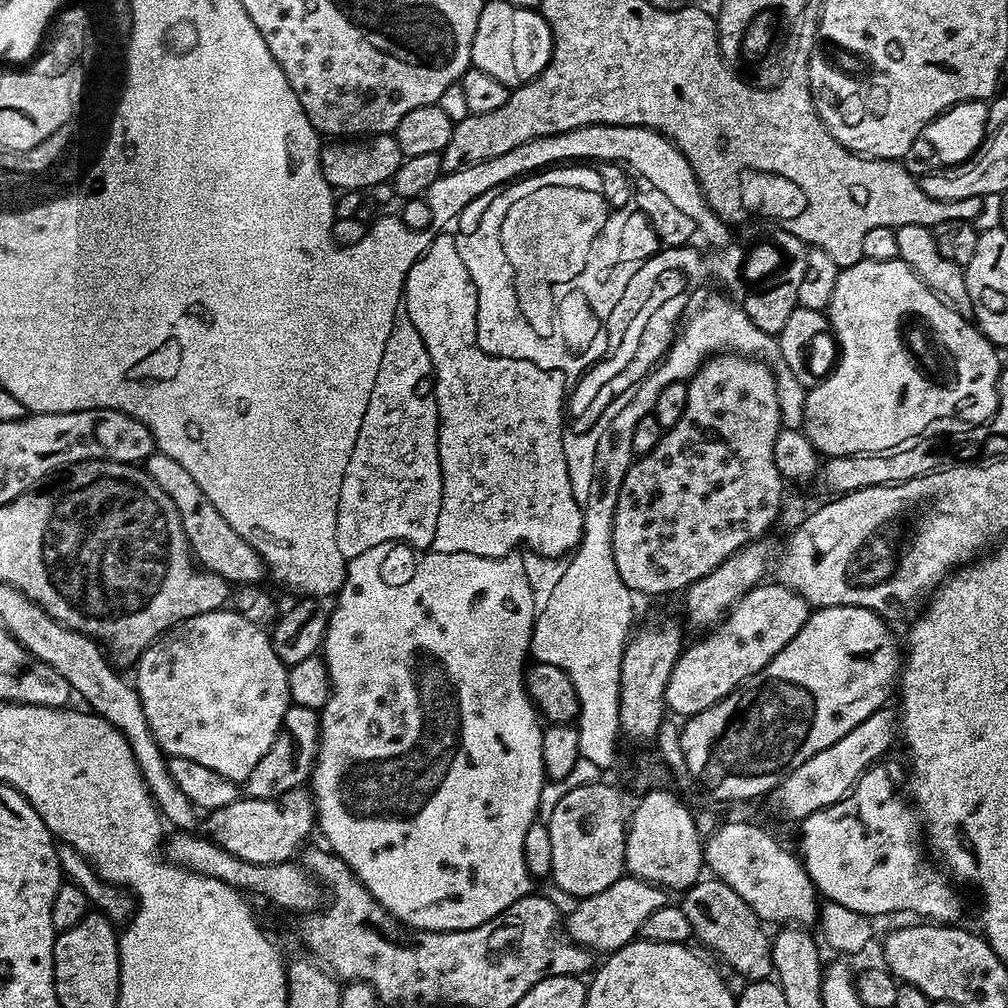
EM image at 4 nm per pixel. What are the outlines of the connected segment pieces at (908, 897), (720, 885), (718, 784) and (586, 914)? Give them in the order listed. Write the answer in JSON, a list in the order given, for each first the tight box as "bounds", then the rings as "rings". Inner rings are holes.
[{"bounds":[798,767,960,924],"rings":[[[880,767],[869,768],[856,781],[855,788],[838,802],[804,817],[799,825],[798,852],[809,878],[825,901],[832,901],[869,918],[888,916],[891,912],[913,912],[916,915],[913,917],[938,924],[959,921],[956,919],[960,916],[960,904],[956,901],[955,890],[948,885],[949,877],[924,857],[922,821],[915,807],[905,797],[904,801],[896,796],[896,784],[891,774]]]},{"bounds":[678,878,773,981],"rings":[[[701,878],[696,881],[695,884],[692,885],[691,888],[687,889],[683,893],[684,901],[679,901],[678,907],[686,914],[687,920],[690,921],[690,926],[692,927],[693,937],[698,941],[701,940],[702,943],[705,944],[706,947],[709,948],[712,952],[717,952],[718,955],[721,956],[722,959],[725,960],[726,963],[729,964],[730,967],[733,968],[734,971],[737,972],[740,976],[745,976],[745,981],[755,981],[755,980],[767,980],[769,977],[773,975],[772,970],[772,941],[770,939],[769,929],[766,927],[765,921],[760,920],[758,918],[758,914],[754,914],[754,910],[750,910],[750,906],[746,906],[746,902],[742,902],[742,898],[738,894],[738,890],[734,890],[729,886],[724,880],[718,880],[715,878]]]},{"bounds":[680,606,902,800],"rings":[[[830,606],[829,608],[817,608],[809,615],[808,621],[798,630],[798,634],[787,644],[781,652],[774,654],[774,658],[765,668],[758,670],[758,674],[751,676],[745,684],[741,684],[726,698],[714,702],[706,710],[698,714],[687,717],[680,728],[680,740],[682,752],[686,758],[686,766],[689,767],[689,777],[696,779],[708,792],[713,792],[720,800],[752,800],[755,796],[767,797],[773,788],[783,782],[802,762],[814,758],[818,750],[826,750],[826,746],[834,746],[838,738],[850,734],[858,722],[866,722],[879,710],[889,703],[888,695],[893,695],[898,684],[898,677],[902,667],[902,644],[896,641],[896,636],[888,628],[883,616],[877,612],[871,612],[869,608],[859,608],[858,606]]]},{"bounds":[566,874,666,954],"rings":[[[627,874],[621,876],[618,882],[614,882],[606,890],[602,890],[593,896],[585,896],[579,901],[580,904],[572,913],[566,916],[566,931],[568,939],[573,940],[575,944],[580,944],[583,948],[587,948],[593,954],[611,954],[624,948],[627,944],[639,937],[642,930],[642,922],[646,922],[646,918],[650,918],[650,914],[654,914],[654,910],[662,910],[662,906],[666,902],[665,889],[660,888],[656,884],[647,884],[646,881],[640,880],[636,876]]]}]

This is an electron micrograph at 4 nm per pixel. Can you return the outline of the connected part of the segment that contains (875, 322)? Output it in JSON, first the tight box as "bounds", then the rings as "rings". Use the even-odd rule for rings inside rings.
{"bounds":[802,258,1002,457],"rings":[[[897,258],[890,262],[874,262],[873,260],[863,259],[859,260],[854,266],[843,269],[838,282],[834,286],[834,294],[831,302],[828,303],[826,312],[830,317],[831,331],[834,336],[836,332],[836,340],[840,343],[840,361],[837,362],[836,369],[825,380],[823,377],[816,387],[809,391],[806,398],[806,414],[804,415],[804,427],[802,429],[808,441],[815,446],[821,457],[849,456],[850,454],[862,454],[863,452],[890,452],[892,449],[900,447],[901,444],[907,444],[915,440],[917,436],[923,436],[933,426],[955,417],[959,413],[956,411],[960,407],[964,407],[962,416],[968,422],[990,420],[992,415],[996,413],[996,407],[1000,401],[998,385],[1002,371],[1000,356],[996,353],[999,352],[997,345],[990,343],[969,317],[958,314],[945,300],[935,296],[926,286],[926,282],[922,282],[918,278],[918,274],[914,274],[914,270],[910,270],[910,266],[906,266],[904,260]]]}

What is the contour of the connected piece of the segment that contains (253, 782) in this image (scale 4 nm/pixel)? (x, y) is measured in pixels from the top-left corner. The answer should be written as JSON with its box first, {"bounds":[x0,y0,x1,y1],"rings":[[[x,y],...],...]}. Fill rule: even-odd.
{"bounds":[246,704,319,800],"rings":[[[289,704],[270,750],[266,750],[266,754],[262,754],[262,759],[258,761],[258,766],[250,770],[246,781],[247,795],[254,800],[279,800],[282,794],[305,787],[309,783],[312,766],[316,762],[316,746],[319,743],[319,711],[315,708]]]}

